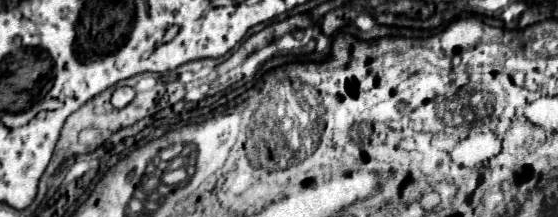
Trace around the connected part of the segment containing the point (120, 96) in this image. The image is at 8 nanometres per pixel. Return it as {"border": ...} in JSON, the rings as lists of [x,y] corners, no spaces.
{"border":[[[118,87],[112,95],[112,103],[114,103],[114,107],[120,109],[120,107],[126,107],[128,103],[132,103],[134,97],[136,97],[136,91],[132,87]]]}

